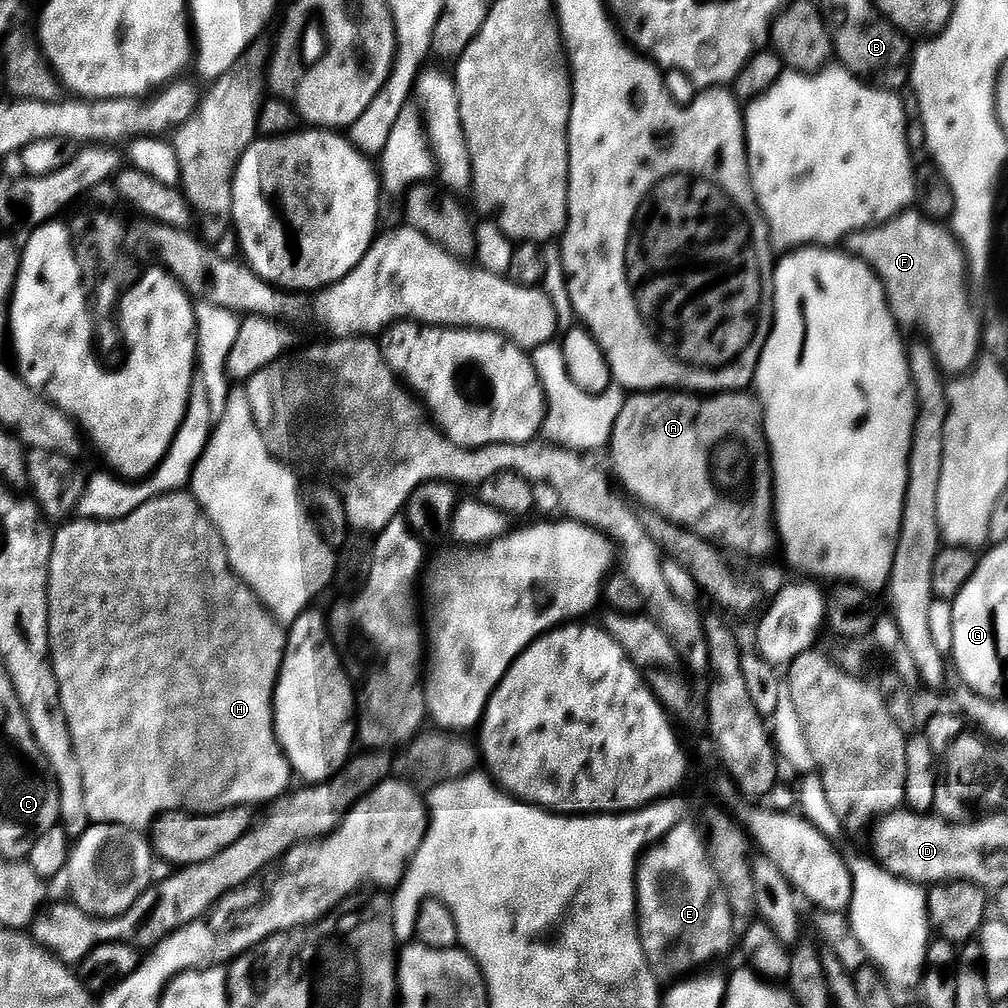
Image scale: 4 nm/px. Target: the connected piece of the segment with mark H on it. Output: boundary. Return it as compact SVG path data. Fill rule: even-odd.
M184 490L171 492L138 506L134 514L126 514L121 520L73 520L73 524L66 525L54 536L60 572L51 573L48 586L48 642L60 691L60 709L68 723L74 754L82 772L84 805L89 821L144 830L165 812L215 816L227 808L264 806L280 799L293 787L294 781L293 770L276 737L276 715L272 709L276 680L280 677L284 652L288 648L288 634L280 621L272 617L263 602L233 572L220 533L200 509L195 496Z

